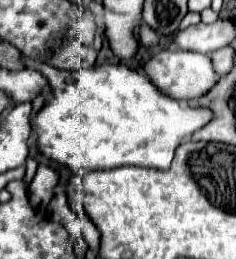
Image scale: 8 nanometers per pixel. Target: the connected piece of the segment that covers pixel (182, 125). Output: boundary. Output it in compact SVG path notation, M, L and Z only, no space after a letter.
M24 54L22 64L40 70L52 86L52 98L32 116L36 148L72 173L128 164L166 170L178 144L212 120L208 108L192 108L162 94L146 76L126 64L100 64L88 70L67 71L46 62L32 62Z

